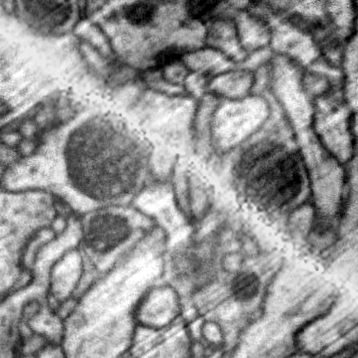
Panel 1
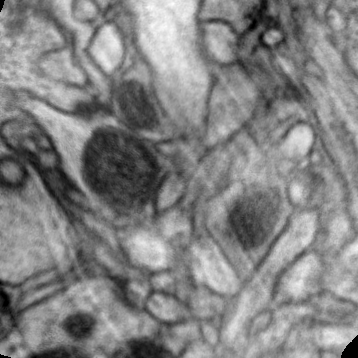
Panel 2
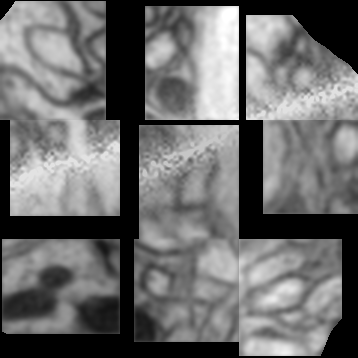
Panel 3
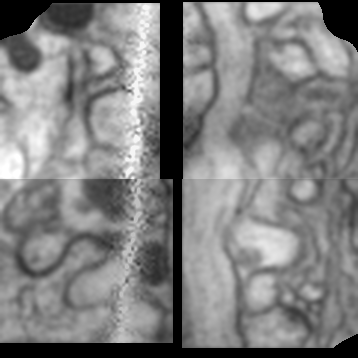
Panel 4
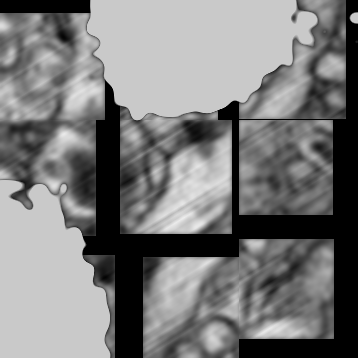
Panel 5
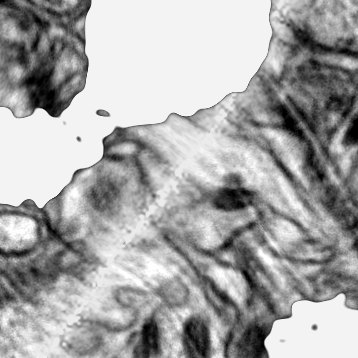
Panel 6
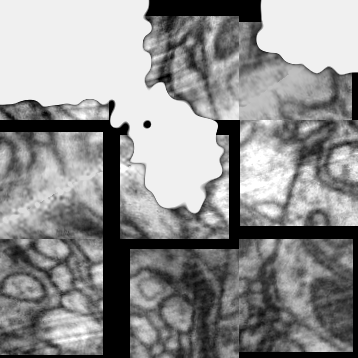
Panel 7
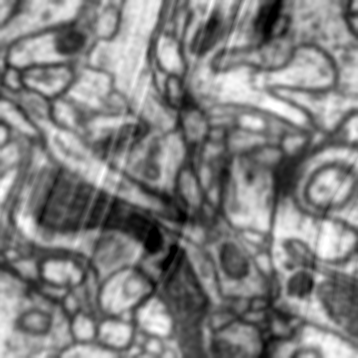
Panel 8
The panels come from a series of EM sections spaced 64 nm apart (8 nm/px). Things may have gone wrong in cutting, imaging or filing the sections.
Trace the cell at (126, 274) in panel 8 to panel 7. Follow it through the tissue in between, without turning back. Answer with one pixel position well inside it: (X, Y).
(145, 292)

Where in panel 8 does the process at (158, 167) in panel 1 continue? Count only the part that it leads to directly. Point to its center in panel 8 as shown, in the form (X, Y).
(191, 192)

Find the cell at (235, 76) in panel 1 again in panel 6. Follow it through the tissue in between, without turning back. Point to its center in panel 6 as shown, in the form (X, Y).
(308, 251)

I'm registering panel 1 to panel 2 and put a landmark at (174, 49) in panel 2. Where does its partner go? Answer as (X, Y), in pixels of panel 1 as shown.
(125, 290)

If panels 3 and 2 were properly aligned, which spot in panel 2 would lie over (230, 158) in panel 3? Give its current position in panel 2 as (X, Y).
(190, 157)

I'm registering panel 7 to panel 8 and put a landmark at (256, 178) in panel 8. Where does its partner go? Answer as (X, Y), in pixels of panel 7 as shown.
(270, 163)

